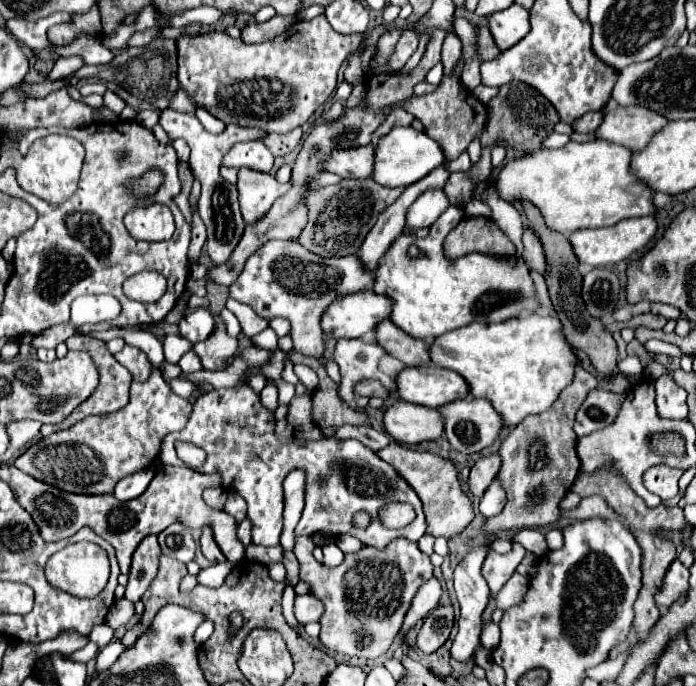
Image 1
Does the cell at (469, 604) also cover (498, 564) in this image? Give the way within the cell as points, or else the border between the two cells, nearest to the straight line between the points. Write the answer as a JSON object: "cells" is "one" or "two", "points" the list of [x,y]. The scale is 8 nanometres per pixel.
{"cells":"two","points":[[489,552],[486,555],[484,564],[482,565],[482,577],[486,580],[486,583],[490,588],[491,596]]}

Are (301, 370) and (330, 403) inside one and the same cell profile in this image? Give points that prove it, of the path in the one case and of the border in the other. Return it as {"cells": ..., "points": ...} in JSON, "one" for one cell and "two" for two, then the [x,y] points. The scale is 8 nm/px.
{"cells":"two","points":[[294,364],[307,365],[317,373],[319,379],[318,386],[313,390],[313,392],[310,393]]}

